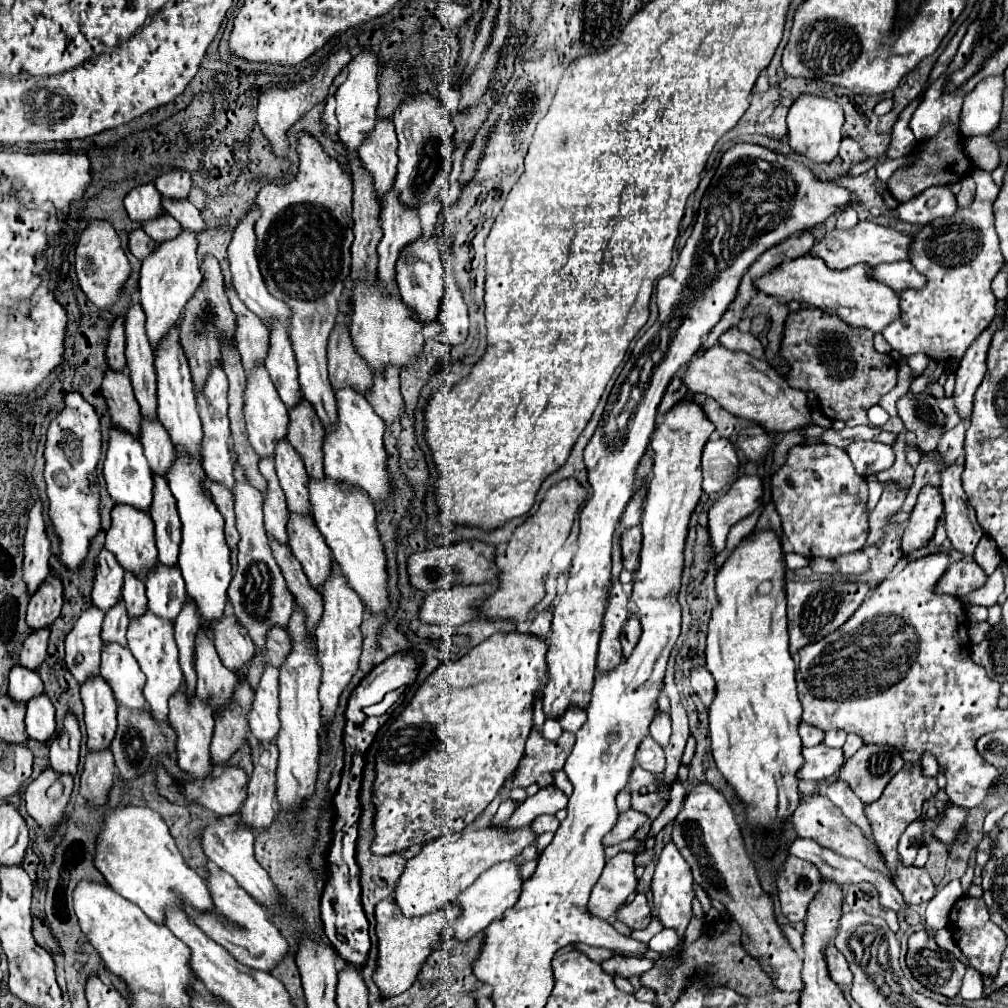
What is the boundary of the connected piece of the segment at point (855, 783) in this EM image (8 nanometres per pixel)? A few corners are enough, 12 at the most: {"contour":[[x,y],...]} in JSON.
{"contour":[[862,746],[840,780],[868,806],[904,766],[886,746]]}

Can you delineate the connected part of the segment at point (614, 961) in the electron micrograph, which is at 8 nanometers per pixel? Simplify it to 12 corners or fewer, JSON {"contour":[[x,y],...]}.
{"contour":[[618,956],[600,966],[608,974],[630,978],[650,970],[655,961]]}

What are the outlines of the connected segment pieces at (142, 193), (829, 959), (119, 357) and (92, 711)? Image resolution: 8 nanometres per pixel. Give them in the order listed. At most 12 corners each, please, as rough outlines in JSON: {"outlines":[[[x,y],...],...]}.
{"outlines":[[[154,184],[126,194],[132,222],[162,214],[162,194]],[[834,944],[824,948],[828,972],[840,988],[850,988],[852,972]],[[116,318],[108,332],[106,360],[124,370],[124,318]],[[98,674],[82,682],[88,750],[108,748],[116,700]]]}

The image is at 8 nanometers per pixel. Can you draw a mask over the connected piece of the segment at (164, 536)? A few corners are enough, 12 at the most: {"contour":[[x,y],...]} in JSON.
{"contour":[[154,478],[150,516],[158,560],[178,562],[182,524],[166,478]]}

